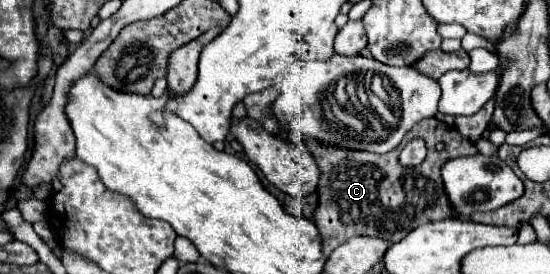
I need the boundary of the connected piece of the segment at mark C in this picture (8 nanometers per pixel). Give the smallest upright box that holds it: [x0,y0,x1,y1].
[306,119,476,255]

